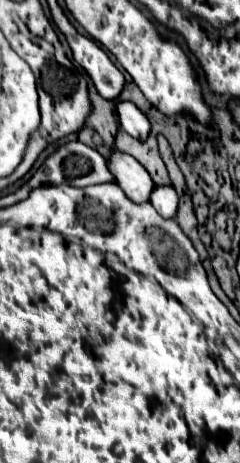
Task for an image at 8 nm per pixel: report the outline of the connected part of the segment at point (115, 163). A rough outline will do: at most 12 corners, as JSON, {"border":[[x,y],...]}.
{"border":[[132,156],[108,160],[116,184],[136,202],[150,202],[150,172]]}

